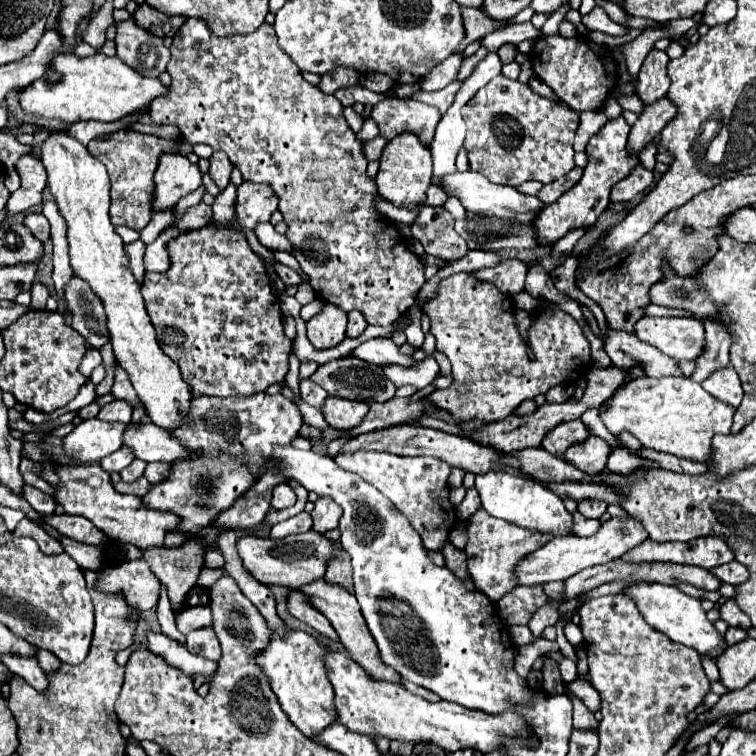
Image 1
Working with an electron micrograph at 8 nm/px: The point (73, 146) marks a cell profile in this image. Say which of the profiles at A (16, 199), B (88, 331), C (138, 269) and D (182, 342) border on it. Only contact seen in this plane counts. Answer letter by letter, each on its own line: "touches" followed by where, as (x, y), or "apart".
A: touches (45, 172)
B: touches (99, 300)
C: touches (129, 265)
D: touches (159, 343)

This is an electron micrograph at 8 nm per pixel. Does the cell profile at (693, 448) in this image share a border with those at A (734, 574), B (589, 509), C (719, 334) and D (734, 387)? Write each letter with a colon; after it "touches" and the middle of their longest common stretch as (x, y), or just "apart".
A: apart
B: apart
C: touches (694, 380)
D: touches (717, 398)

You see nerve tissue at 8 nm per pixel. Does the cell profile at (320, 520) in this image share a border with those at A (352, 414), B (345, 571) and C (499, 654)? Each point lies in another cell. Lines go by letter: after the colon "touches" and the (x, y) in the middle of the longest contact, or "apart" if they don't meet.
A: apart
B: apart
C: touches (337, 504)

